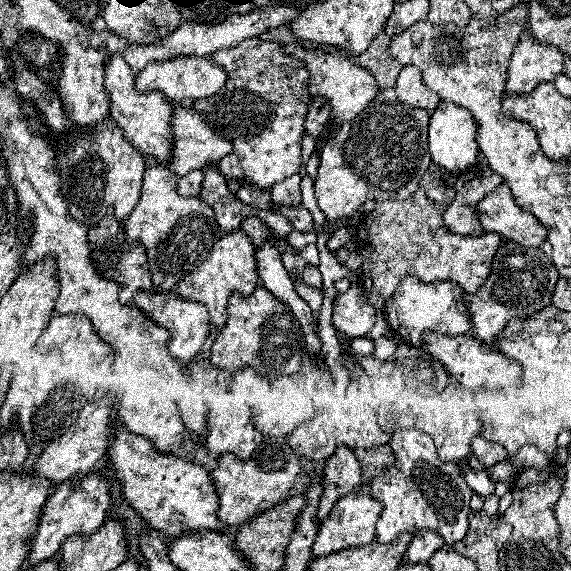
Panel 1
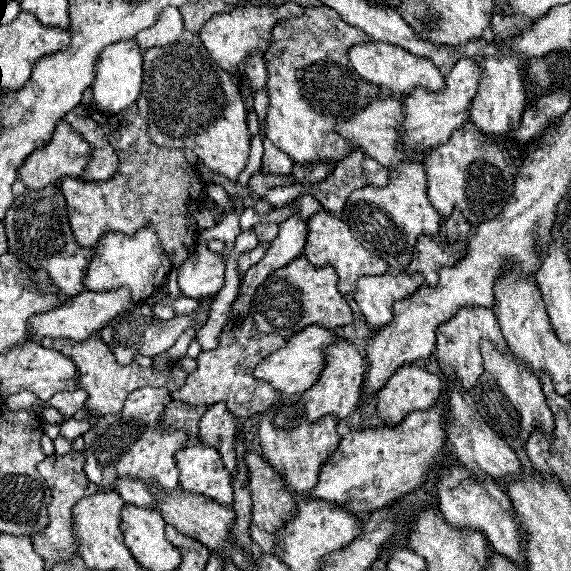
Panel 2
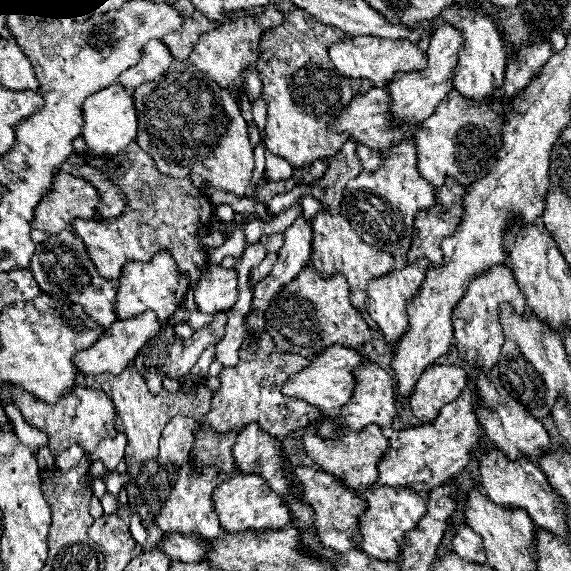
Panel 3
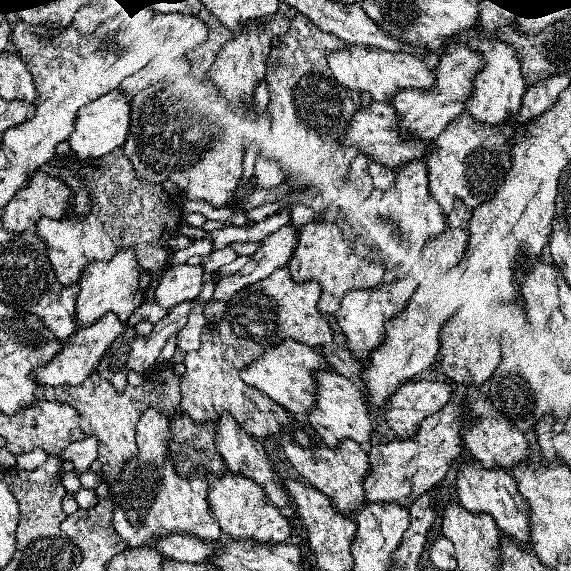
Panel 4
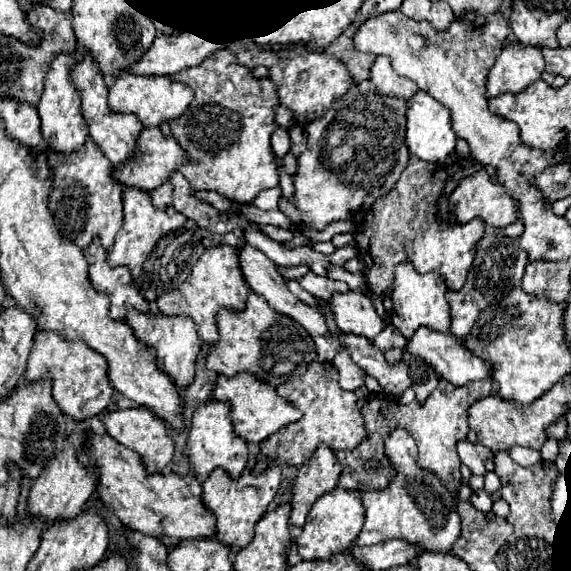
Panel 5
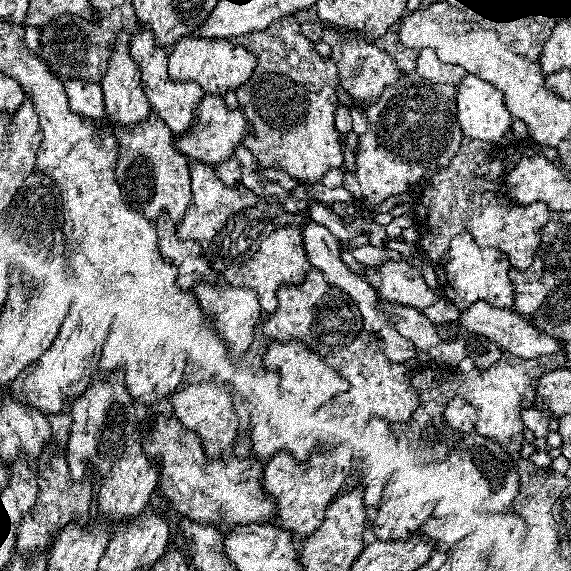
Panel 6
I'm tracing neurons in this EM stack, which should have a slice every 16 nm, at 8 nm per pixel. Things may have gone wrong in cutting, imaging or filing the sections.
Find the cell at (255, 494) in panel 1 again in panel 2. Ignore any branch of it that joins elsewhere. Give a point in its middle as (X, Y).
(297, 449)

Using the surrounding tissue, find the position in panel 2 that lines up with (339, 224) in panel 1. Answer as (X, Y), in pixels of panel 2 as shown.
(221, 182)

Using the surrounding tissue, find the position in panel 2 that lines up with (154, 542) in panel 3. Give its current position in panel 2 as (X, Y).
(109, 485)

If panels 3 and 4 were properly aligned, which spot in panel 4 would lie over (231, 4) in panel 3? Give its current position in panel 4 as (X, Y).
(246, 13)

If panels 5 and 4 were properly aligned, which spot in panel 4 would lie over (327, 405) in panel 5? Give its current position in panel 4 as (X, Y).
(214, 365)

